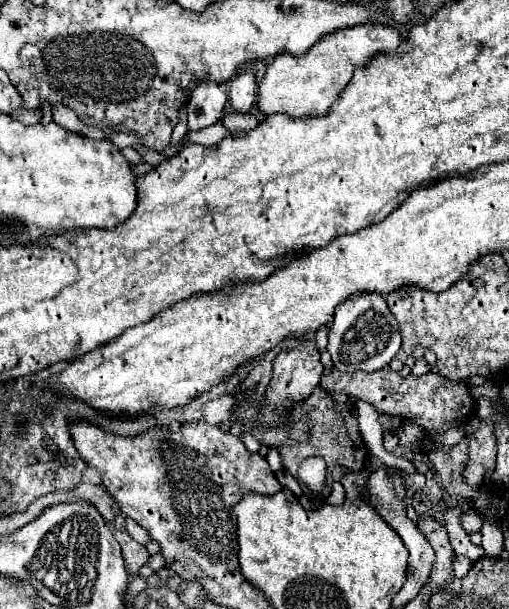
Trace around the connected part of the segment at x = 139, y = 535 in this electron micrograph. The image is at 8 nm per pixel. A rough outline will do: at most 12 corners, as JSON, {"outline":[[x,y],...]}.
{"outline":[[127,521],[127,533],[139,543],[145,545],[149,535],[135,521]]}

